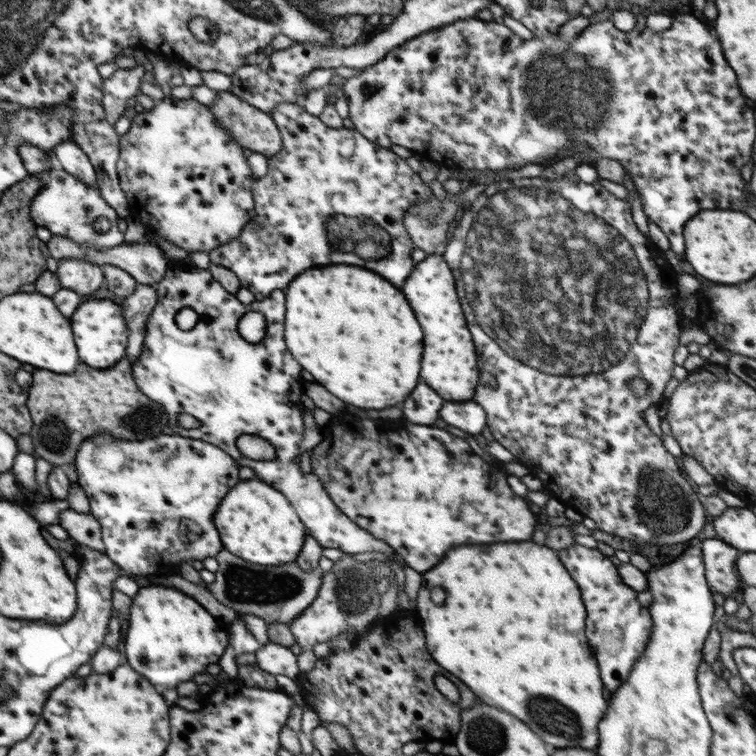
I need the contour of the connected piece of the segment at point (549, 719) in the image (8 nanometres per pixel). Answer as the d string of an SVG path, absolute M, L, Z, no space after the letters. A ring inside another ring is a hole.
M510 542L510 544L484 544L484 546L460 546L458 550L450 550L450 554L446 554L446 558L434 568L428 570L426 574L422 574L422 586L418 590L416 598L416 606L418 606L417 614L420 612L422 616L422 626L425 632L425 640L430 656L444 670L450 674L458 676L484 704L488 706L496 706L516 718L520 718L524 724L530 726L530 730L534 730L546 744L552 744L556 748L596 748L598 744L598 724L602 720L602 716L606 714L606 698L604 698L604 683L600 678L600 670L598 670L598 662L594 660L594 652L588 646L588 640L584 636L584 604L582 604L582 596L580 596L580 588L578 584L572 580L572 576L566 572L566 568L562 566L562 562L558 560L558 556L554 554L554 550L534 544L534 542ZM432 588L442 588L446 592L446 600L444 604L434 604L430 600L430 590Z

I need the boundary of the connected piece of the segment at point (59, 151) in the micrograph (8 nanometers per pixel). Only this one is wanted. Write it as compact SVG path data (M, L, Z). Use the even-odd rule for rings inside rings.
M71 140L60 142L52 151L51 155L57 161L59 168L74 175L80 181L98 187L96 172L88 156Z

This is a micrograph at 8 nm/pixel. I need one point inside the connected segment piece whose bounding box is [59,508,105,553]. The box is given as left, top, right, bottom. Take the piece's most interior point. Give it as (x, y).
(83, 528)

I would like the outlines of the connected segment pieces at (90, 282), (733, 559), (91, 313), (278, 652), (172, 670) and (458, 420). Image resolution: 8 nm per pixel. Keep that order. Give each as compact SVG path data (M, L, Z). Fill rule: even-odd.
M66 258L59 261L55 275L63 288L76 294L90 295L100 289L104 282L101 267L84 259Z
M708 537L701 544L705 576L710 590L722 594L728 604L736 603L744 589L744 583L740 581L740 575L736 571L740 552L719 538Z
M94 299L78 306L76 314L72 316L72 330L74 340L78 346L80 360L92 368L110 368L118 360L126 356L128 344L128 325L124 311L117 300Z
M269 642L255 654L257 665L268 674L283 674L293 679L301 674L297 663L298 656L290 650L290 647Z
M151 584L140 587L132 599L124 654L132 670L142 674L159 691L192 681L192 676L204 673L208 664L218 663L226 651L228 625L220 624L190 595L174 587Z
M473 400L464 401L464 404L446 402L440 408L440 420L473 436L482 434L484 426L488 426L484 408Z

